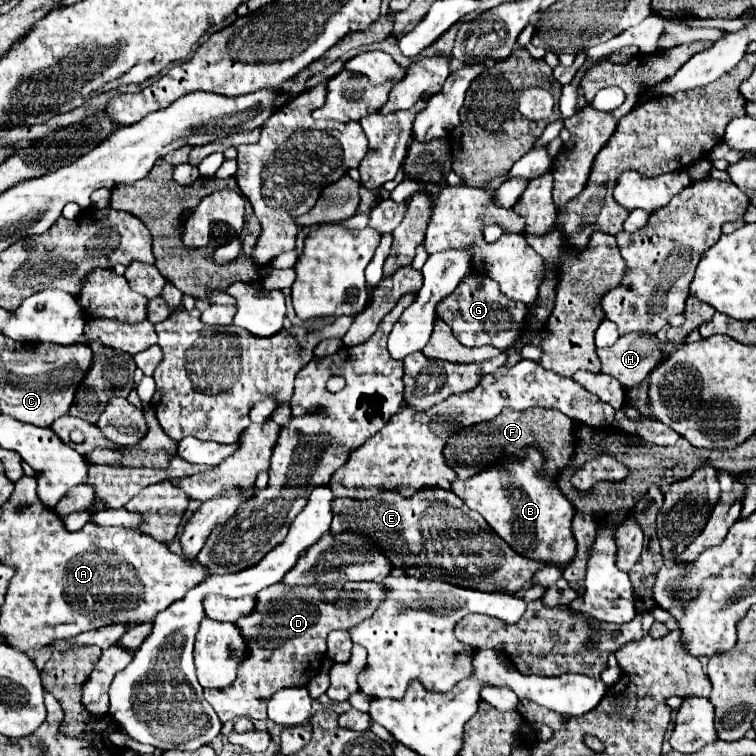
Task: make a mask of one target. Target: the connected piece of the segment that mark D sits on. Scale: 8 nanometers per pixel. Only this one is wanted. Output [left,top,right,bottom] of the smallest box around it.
[205,586,377,724]

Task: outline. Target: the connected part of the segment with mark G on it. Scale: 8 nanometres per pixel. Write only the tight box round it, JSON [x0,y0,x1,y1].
[435,272,519,350]

